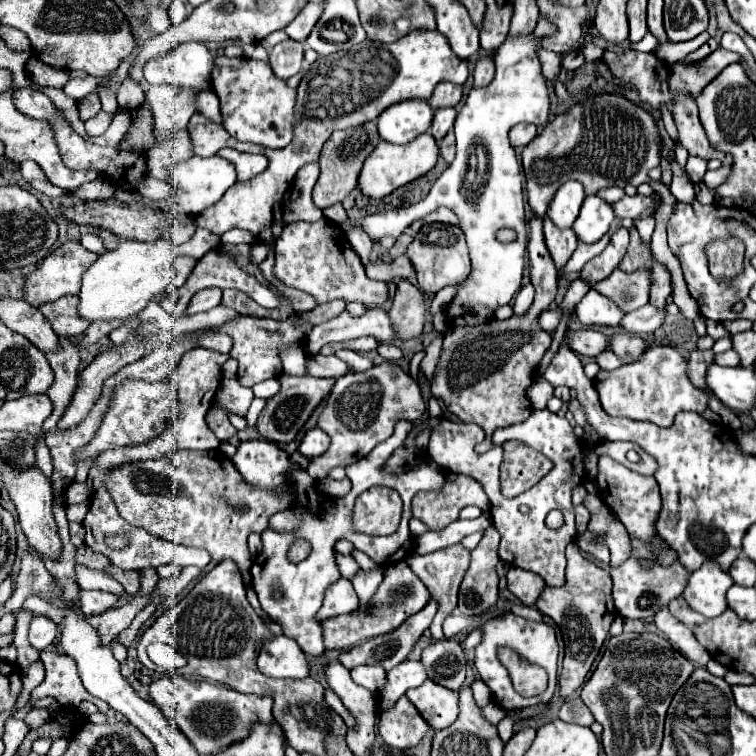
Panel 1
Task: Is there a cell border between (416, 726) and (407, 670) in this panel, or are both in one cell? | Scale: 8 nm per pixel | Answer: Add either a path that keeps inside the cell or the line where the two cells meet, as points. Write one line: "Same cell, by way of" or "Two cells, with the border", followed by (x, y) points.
Two cells, with the border (378, 715), (385, 714), (386, 711), (389, 711), (392, 707), (394, 707), (394, 705), (396, 705), (398, 699), (401, 699), (406, 694)

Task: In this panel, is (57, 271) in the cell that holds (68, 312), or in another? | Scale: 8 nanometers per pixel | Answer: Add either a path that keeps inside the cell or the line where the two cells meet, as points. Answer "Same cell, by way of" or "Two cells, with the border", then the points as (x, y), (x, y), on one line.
Two cells, with the border (38, 308), (41, 307), (43, 304), (57, 301), (58, 299), (61, 299), (64, 295), (79, 296)

